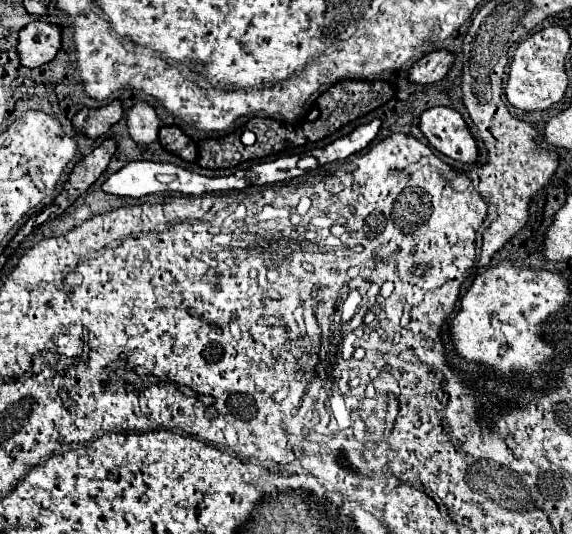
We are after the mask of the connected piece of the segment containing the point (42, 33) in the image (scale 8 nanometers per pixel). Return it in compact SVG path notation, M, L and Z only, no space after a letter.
M35 20L19 32L17 52L25 68L37 68L55 58L61 48L61 28Z

